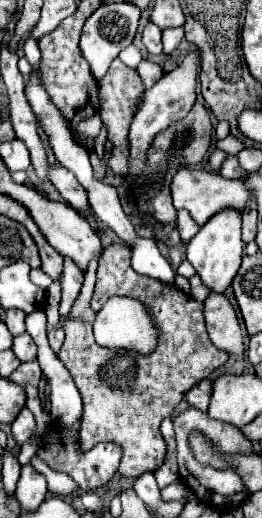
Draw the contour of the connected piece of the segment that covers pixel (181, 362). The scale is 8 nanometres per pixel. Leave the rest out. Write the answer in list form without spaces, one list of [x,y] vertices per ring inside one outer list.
[[[112,243],[106,247],[102,271],[98,273],[92,295],[92,309],[100,311],[112,295],[140,299],[150,313],[160,319],[160,347],[156,353],[144,357],[130,355],[126,351],[110,351],[94,341],[90,325],[82,321],[66,321],[66,341],[58,357],[72,373],[84,399],[84,419],[80,431],[82,451],[90,451],[100,441],[114,441],[122,445],[124,455],[118,471],[124,477],[136,479],[148,471],[156,471],[164,463],[166,443],[160,433],[162,419],[172,415],[190,387],[224,365],[228,353],[214,347],[208,339],[202,303],[190,299],[176,285],[168,287],[158,279],[148,279],[148,275],[136,273],[130,265],[130,253],[132,251],[126,243]]]

